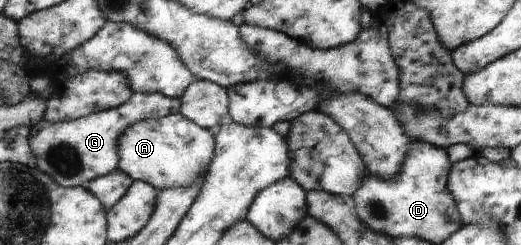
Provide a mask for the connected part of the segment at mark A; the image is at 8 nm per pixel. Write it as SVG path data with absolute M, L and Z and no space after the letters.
M178 112L160 119L138 121L126 128L118 145L118 157L121 158L118 168L134 180L150 183L158 190L171 187L186 189L190 185L201 187L215 151L216 137Z

